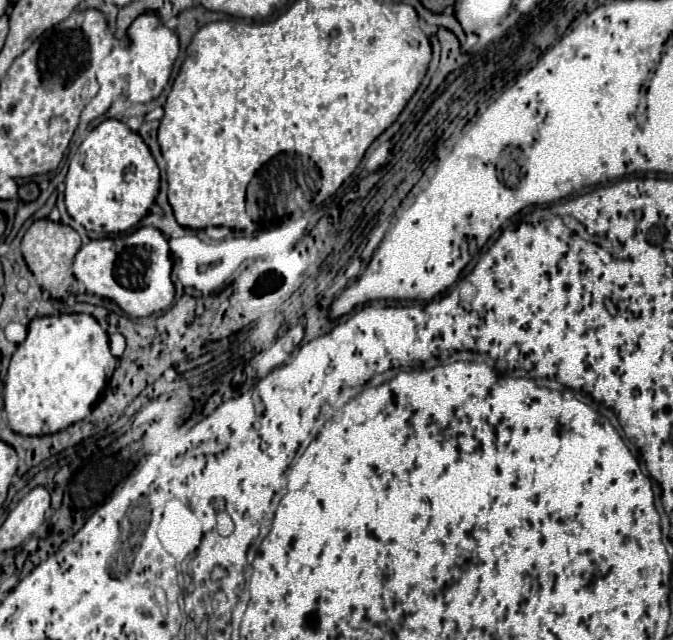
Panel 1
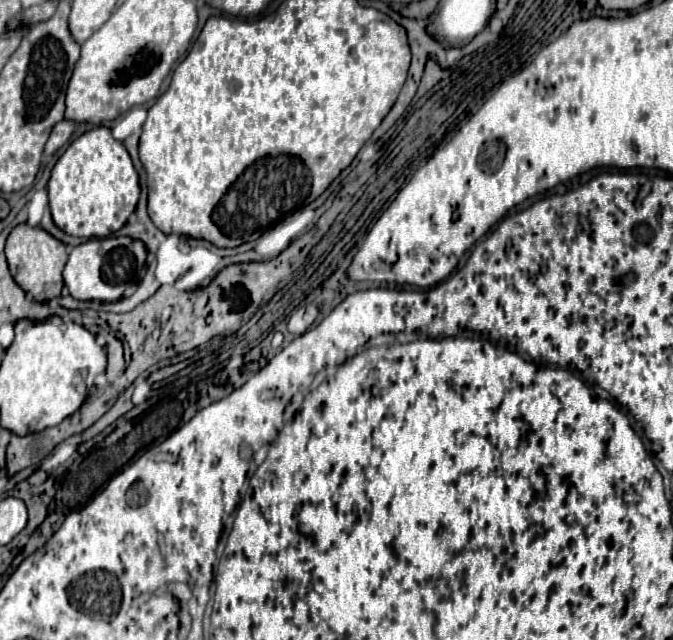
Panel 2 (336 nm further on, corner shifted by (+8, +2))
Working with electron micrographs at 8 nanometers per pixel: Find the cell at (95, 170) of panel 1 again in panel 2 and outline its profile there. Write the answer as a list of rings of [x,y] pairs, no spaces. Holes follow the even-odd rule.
[[[96,126],[76,138],[58,158],[48,182],[54,224],[66,234],[82,238],[106,238],[118,232],[134,212],[138,196],[140,182],[132,158],[106,126]]]

